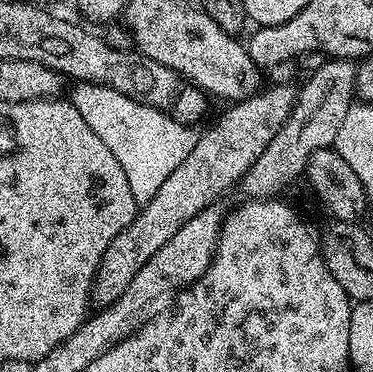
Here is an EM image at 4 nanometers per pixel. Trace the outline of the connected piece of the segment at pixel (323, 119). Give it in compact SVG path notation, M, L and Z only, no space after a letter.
M329 58L325 66L306 77L303 89L298 89L292 112L281 130L277 131L264 153L257 157L253 166L244 174L241 181L243 196L247 198L275 198L290 180L295 180L307 171L309 158L317 150L334 145L337 130L345 122L355 95L356 65L350 60Z

